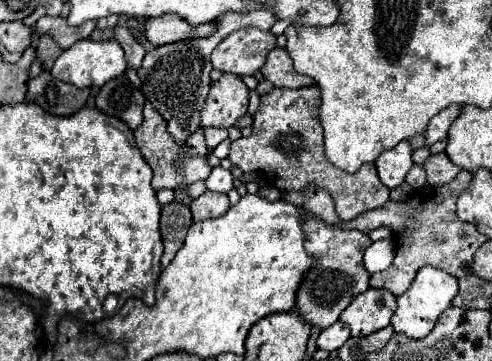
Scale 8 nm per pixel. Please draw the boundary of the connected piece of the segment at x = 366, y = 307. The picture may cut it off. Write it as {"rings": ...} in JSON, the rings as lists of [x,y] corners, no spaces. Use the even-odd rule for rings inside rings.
{"rings":[[[369,288],[347,306],[347,310],[341,316],[341,322],[349,326],[351,336],[369,336],[389,326],[395,308],[397,298],[391,292]]]}

